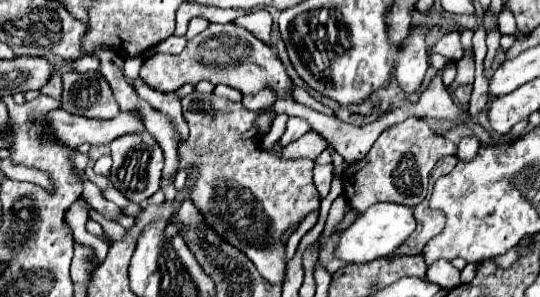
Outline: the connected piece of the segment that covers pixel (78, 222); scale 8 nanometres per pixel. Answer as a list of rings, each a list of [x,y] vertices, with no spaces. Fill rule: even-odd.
[[[81,196],[81,198],[67,210],[67,224],[71,226],[75,240],[77,240],[79,244],[91,246],[91,248],[97,252],[99,264],[103,264],[103,260],[107,258],[109,248],[107,248],[107,244],[105,244],[103,240],[99,240],[97,236],[93,236],[93,234],[89,234],[89,232],[85,230],[85,224],[87,224],[87,220],[89,220],[89,208],[87,208],[87,206],[89,206],[89,202]]]

